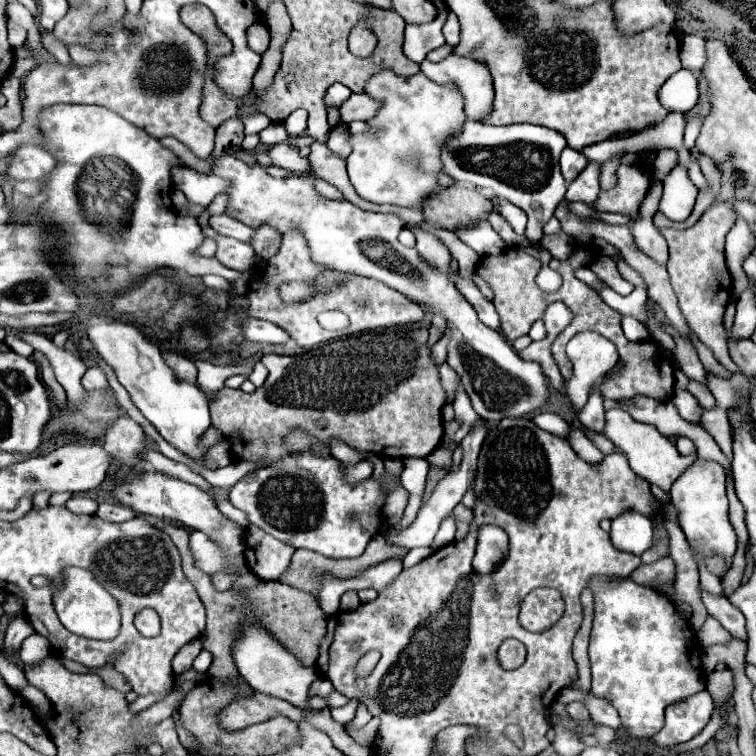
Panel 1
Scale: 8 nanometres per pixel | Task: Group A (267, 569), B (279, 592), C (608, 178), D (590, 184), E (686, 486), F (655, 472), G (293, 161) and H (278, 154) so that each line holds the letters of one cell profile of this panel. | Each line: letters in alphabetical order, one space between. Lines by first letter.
A
B
C
D
E
F
G H

